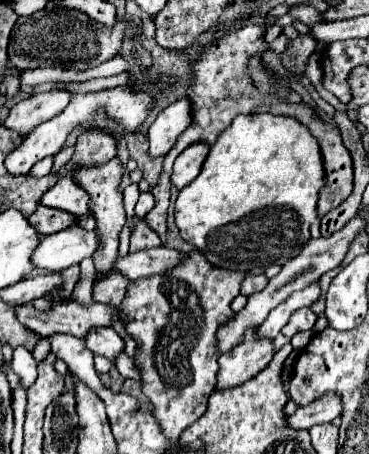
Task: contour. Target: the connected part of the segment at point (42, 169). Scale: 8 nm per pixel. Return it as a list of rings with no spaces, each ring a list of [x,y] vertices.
[[[48,156],[48,158],[44,158],[44,160],[40,160],[28,174],[30,176],[46,176],[46,174],[50,174],[50,170],[52,170],[52,158]]]

